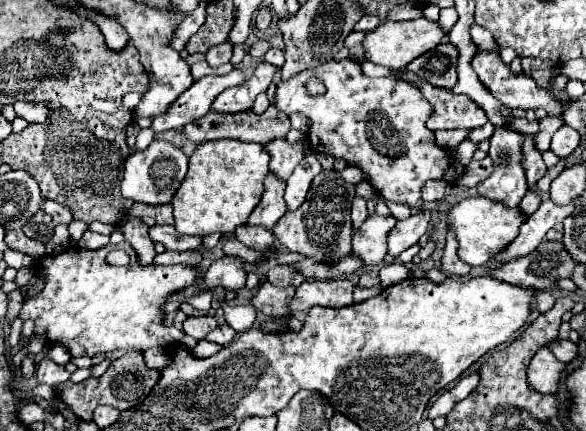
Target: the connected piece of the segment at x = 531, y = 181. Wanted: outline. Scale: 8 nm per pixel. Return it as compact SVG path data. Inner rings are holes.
M530 137L524 141L524 149L522 151L524 151L524 169L526 169L528 187L530 187L530 191L534 191L538 179L546 173L546 165L542 161L542 155L534 149L534 143L532 143Z

